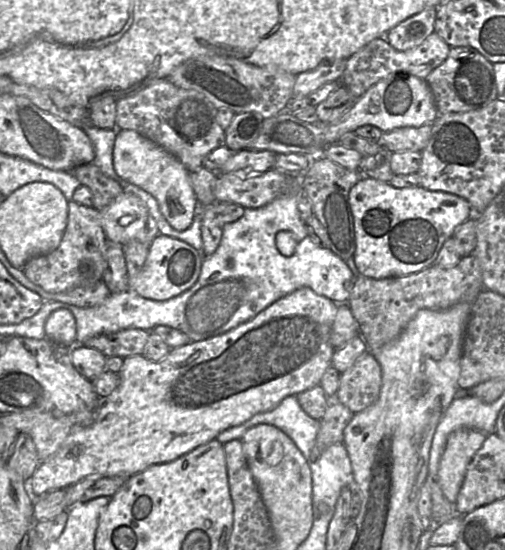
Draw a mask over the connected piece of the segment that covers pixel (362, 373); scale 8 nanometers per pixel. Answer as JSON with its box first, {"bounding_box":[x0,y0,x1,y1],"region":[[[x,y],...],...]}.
{"bounding_box":[337,351,382,414],"region":[[[367,351],[340,375],[337,397],[354,414],[376,402],[382,386],[382,371],[374,355]]]}

